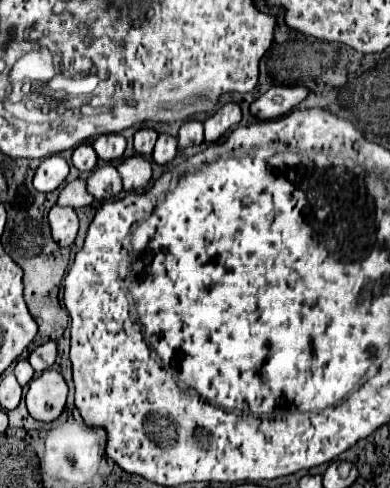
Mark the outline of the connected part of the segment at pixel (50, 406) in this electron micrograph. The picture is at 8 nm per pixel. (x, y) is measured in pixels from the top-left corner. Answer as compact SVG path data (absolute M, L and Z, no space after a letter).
M45 370L33 378L27 390L27 410L39 422L53 422L65 408L67 384L57 370Z

